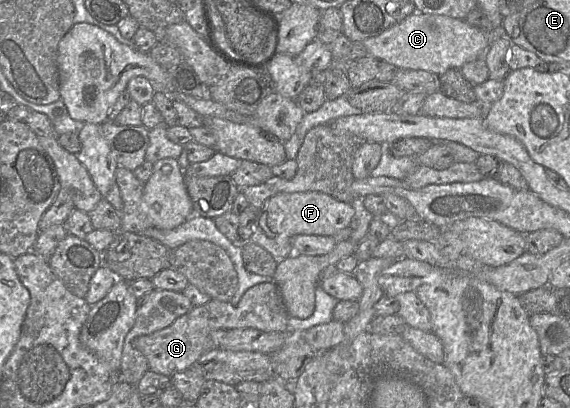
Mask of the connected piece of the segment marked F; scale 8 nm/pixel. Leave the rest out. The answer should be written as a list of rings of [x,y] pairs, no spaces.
[[[319,191],[280,192],[268,198],[258,210],[251,241],[266,249],[277,262],[293,253],[291,238],[295,235],[334,236],[350,227],[355,211],[351,203]]]

